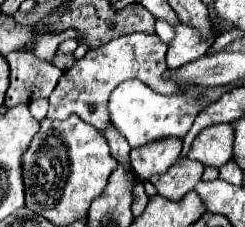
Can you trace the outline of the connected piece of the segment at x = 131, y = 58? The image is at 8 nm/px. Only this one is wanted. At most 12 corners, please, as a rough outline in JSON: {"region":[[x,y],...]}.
{"region":[[132,32],[92,48],[50,94],[104,132],[112,90],[136,78],[170,94],[164,42]]}

